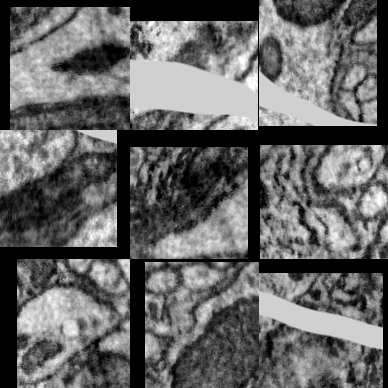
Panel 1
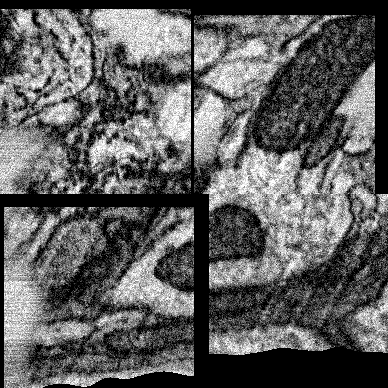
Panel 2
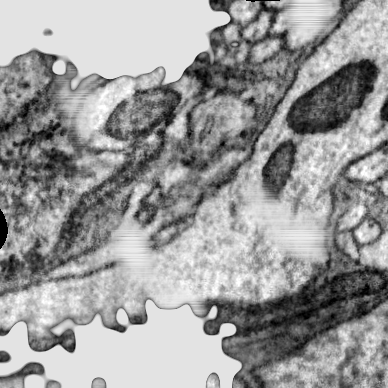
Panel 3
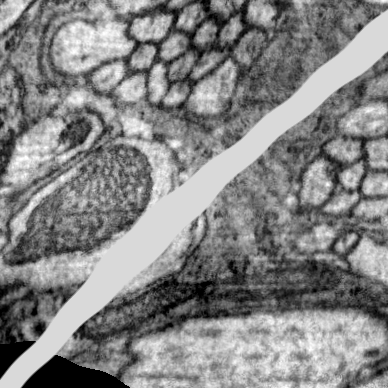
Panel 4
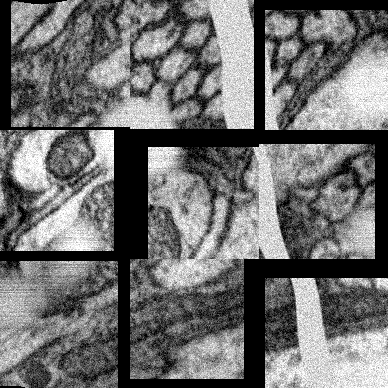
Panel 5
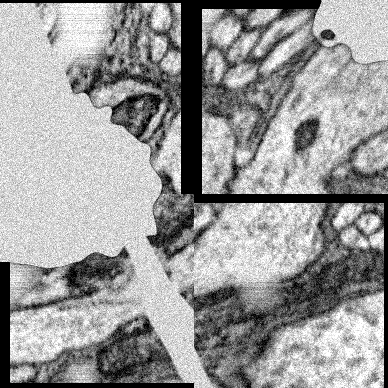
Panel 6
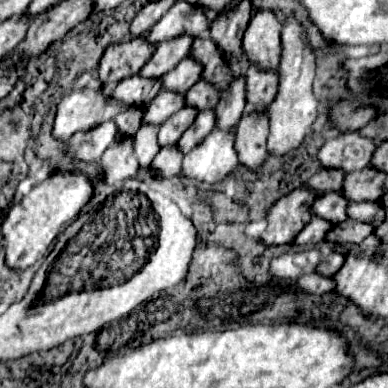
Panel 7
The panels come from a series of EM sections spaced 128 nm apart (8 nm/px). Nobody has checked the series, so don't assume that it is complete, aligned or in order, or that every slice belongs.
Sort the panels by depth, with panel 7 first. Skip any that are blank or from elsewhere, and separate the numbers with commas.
7, 4, 5, 6, 3, 1, 2

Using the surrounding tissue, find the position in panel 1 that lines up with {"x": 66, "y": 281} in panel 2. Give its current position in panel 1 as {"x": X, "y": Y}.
{"x": 199, "y": 212}

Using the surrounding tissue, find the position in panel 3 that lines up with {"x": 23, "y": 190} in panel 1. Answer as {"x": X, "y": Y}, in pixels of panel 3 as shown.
{"x": 288, "y": 309}

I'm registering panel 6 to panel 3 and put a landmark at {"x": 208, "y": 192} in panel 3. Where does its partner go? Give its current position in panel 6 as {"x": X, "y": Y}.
{"x": 235, "y": 188}

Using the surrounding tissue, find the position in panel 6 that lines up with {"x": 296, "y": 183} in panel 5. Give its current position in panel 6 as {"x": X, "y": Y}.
{"x": 312, "y": 151}

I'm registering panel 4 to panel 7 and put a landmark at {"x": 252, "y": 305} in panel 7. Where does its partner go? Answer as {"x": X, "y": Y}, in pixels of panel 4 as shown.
{"x": 253, "y": 290}

